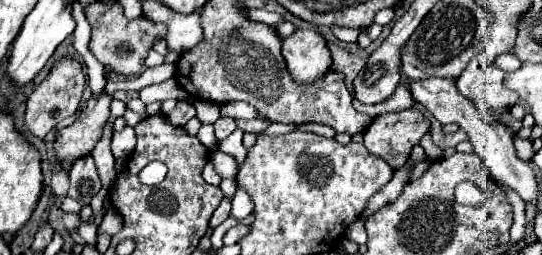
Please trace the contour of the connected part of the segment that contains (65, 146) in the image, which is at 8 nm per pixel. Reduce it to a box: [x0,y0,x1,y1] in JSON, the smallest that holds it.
[55,91,113,165]

